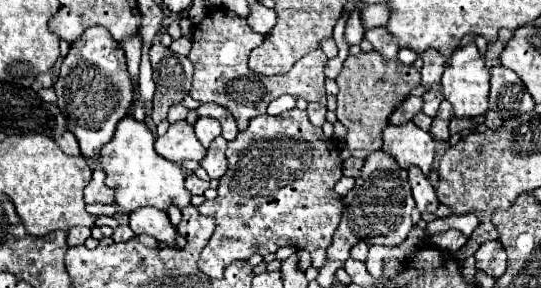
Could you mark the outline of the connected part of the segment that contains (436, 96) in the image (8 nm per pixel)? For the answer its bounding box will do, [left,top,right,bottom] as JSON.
[421,90,443,118]

